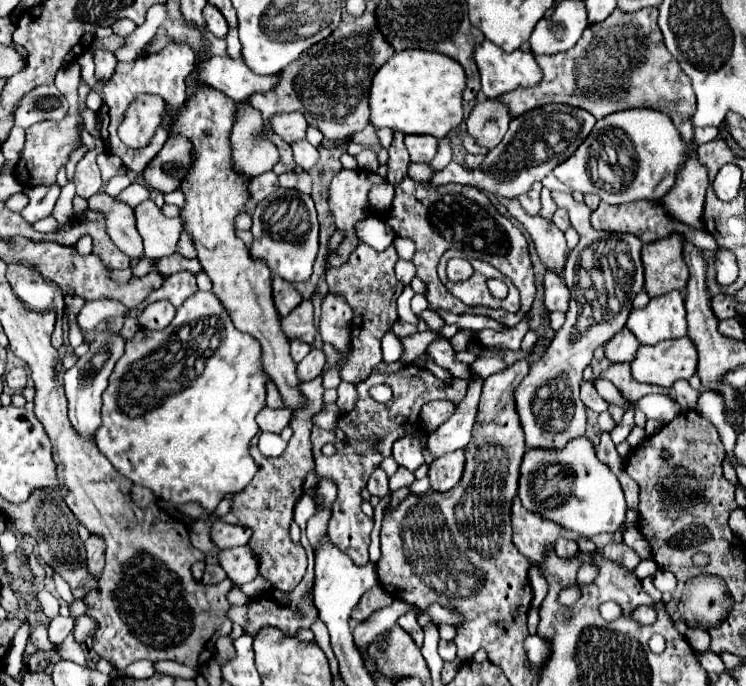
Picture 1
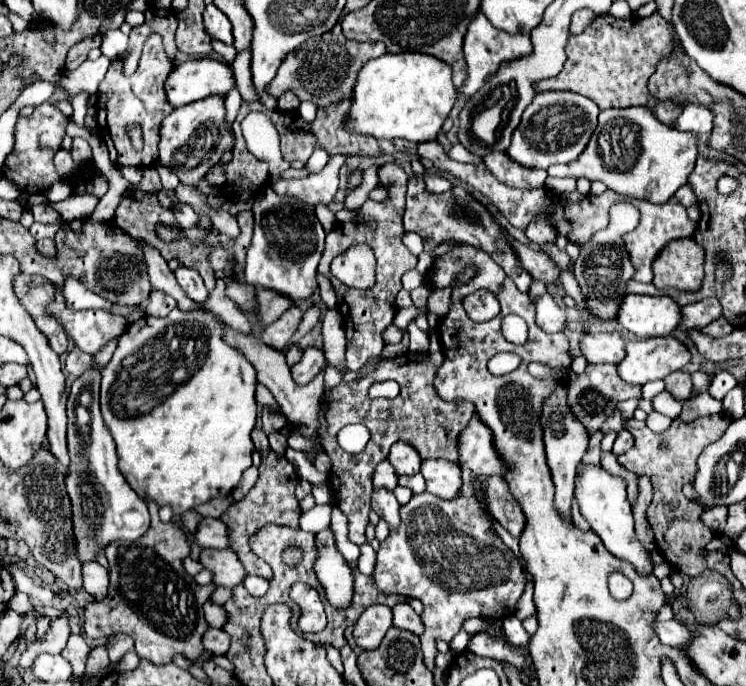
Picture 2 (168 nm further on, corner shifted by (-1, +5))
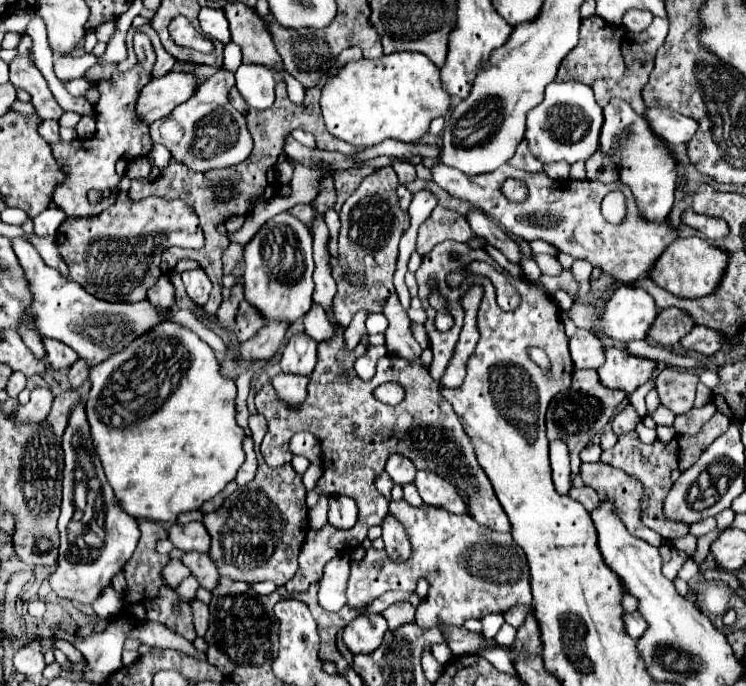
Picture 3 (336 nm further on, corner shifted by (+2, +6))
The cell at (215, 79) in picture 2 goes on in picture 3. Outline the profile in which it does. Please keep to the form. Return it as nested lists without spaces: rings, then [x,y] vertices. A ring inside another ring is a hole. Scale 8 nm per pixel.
[[[169,72],[161,78],[153,78],[139,94],[137,102],[135,102],[135,116],[141,124],[145,126],[151,126],[153,122],[161,120],[161,118],[167,118],[175,106],[187,102],[191,96],[195,94],[195,76],[193,74],[187,74],[187,72]]]

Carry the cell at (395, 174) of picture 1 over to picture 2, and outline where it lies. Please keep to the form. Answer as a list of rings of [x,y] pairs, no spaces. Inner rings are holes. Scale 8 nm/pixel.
[[[386,163],[380,167],[378,171],[380,177],[380,185],[388,185],[390,189],[390,199],[386,203],[374,203],[374,201],[366,201],[360,207],[360,223],[340,223],[340,233],[342,235],[330,235],[330,231],[326,233],[326,249],[324,255],[320,259],[318,265],[318,273],[322,273],[324,277],[330,279],[330,261],[342,253],[344,249],[348,249],[354,243],[368,243],[374,253],[376,253],[376,283],[370,289],[354,289],[354,287],[334,287],[336,297],[338,297],[338,311],[344,315],[344,325],[346,325],[346,339],[348,339],[348,347],[346,347],[346,361],[348,361],[348,369],[356,371],[360,369],[370,357],[380,355],[384,349],[384,339],[382,333],[384,329],[392,323],[394,313],[396,313],[396,295],[402,289],[402,275],[410,269],[414,269],[416,265],[416,257],[406,249],[406,245],[402,243],[402,235],[404,235],[404,227],[402,227],[402,213],[404,213],[404,195],[406,195],[406,183],[408,183],[408,175],[404,173],[404,169],[400,165]]]

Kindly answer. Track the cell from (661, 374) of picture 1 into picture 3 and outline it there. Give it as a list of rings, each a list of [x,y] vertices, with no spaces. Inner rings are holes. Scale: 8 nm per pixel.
[[[605,346],[605,364],[597,368],[597,374],[603,386],[631,394],[651,378],[653,368],[653,360],[625,354],[625,350],[615,346]]]

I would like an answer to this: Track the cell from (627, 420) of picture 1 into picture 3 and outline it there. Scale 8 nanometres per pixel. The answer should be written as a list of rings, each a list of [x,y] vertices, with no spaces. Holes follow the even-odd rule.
[[[591,444],[579,454],[581,462],[599,462],[599,456],[601,456],[601,446],[599,444]]]

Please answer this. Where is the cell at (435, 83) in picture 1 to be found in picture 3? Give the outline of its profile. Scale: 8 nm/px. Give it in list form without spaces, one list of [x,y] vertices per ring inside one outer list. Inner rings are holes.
[[[397,52],[377,60],[347,62],[327,78],[321,90],[321,112],[329,134],[359,148],[375,146],[387,138],[419,140],[435,116],[449,110],[449,94],[441,88],[439,68],[419,52]]]

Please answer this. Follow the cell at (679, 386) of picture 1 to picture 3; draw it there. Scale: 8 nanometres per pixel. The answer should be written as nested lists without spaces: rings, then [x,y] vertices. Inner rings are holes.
[[[665,368],[655,380],[655,390],[659,392],[661,404],[675,414],[685,414],[693,408],[695,388],[699,378],[687,370]]]

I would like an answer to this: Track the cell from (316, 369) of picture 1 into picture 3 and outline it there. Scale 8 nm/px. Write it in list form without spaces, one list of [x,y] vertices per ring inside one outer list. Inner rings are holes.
[[[279,374],[271,380],[277,398],[289,404],[289,408],[297,408],[307,398],[307,378],[293,374]]]

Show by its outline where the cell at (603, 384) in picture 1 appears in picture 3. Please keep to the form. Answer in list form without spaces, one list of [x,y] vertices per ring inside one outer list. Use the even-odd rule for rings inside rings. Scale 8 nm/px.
[[[659,405],[657,410],[652,414],[653,420],[658,425],[671,426],[675,420],[676,415],[663,405]]]

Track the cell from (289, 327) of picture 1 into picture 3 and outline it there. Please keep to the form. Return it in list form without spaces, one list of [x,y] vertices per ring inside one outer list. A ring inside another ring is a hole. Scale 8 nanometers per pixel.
[[[267,322],[253,338],[241,344],[241,356],[247,362],[255,360],[271,360],[275,352],[279,350],[283,338],[285,338],[287,326],[281,326],[281,322]]]

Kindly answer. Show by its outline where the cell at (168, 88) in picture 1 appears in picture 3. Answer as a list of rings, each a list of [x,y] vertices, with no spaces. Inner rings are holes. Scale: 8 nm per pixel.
[[[137,32],[133,38],[133,50],[137,54],[137,64],[127,70],[127,72],[115,72],[111,82],[99,82],[99,92],[101,98],[95,104],[95,118],[97,118],[97,130],[91,138],[83,140],[71,140],[63,142],[59,140],[57,144],[51,144],[55,158],[67,172],[65,184],[57,186],[53,202],[57,208],[61,208],[69,218],[91,218],[101,212],[105,212],[109,206],[115,204],[117,196],[109,196],[103,200],[99,206],[93,206],[87,200],[87,192],[91,188],[99,190],[115,190],[119,180],[125,176],[125,168],[131,160],[149,154],[151,150],[151,138],[149,138],[149,128],[141,126],[141,122],[133,122],[133,102],[137,102],[137,94],[141,88],[151,80],[151,68],[155,64],[155,52],[153,46],[147,38],[147,34]]]

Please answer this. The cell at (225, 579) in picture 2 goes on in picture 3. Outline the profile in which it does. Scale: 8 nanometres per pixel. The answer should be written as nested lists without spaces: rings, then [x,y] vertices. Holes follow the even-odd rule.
[[[187,552],[181,556],[181,562],[191,570],[191,574],[197,578],[199,586],[205,590],[213,590],[217,586],[217,566],[209,560],[207,554],[201,552]]]

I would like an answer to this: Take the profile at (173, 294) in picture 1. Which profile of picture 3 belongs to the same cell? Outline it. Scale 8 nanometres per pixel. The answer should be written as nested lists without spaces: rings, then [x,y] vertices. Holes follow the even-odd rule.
[[[201,268],[183,272],[183,284],[185,284],[187,296],[193,304],[203,306],[207,302],[209,292],[211,292],[211,280],[207,278],[207,274]]]

